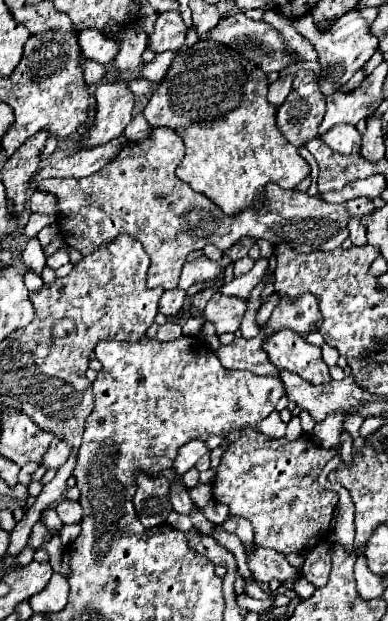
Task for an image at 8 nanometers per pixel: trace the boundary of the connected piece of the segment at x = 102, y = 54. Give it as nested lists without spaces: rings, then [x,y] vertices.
[[[84,29],[80,33],[82,55],[102,65],[108,65],[110,61],[114,61],[114,57],[118,55],[118,47],[120,47],[118,41],[110,39],[106,33],[100,33],[96,29]]]

